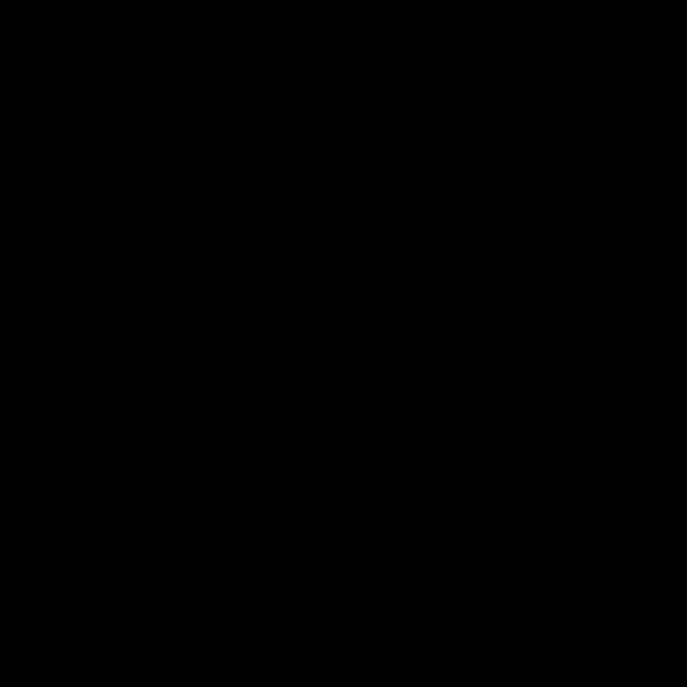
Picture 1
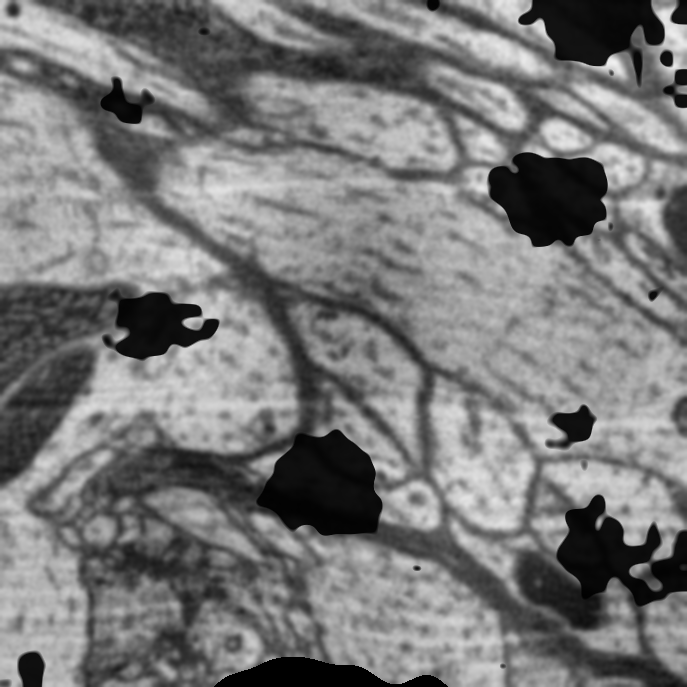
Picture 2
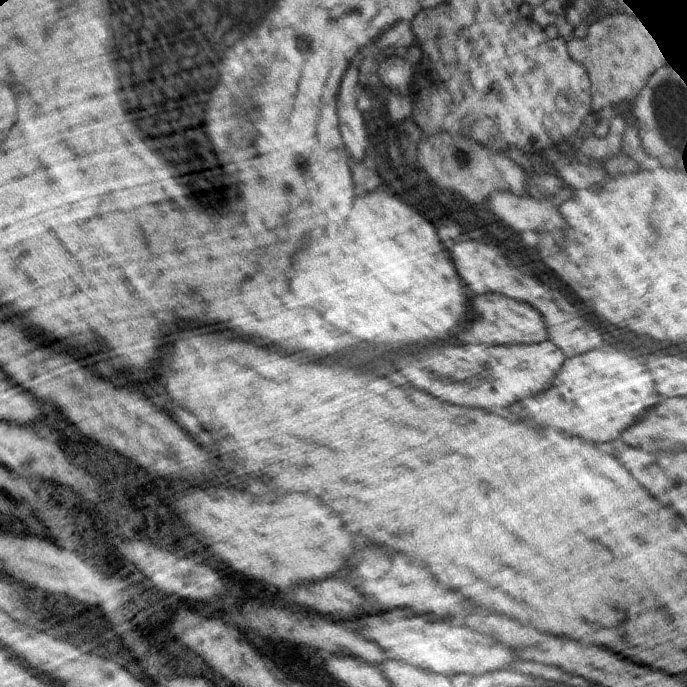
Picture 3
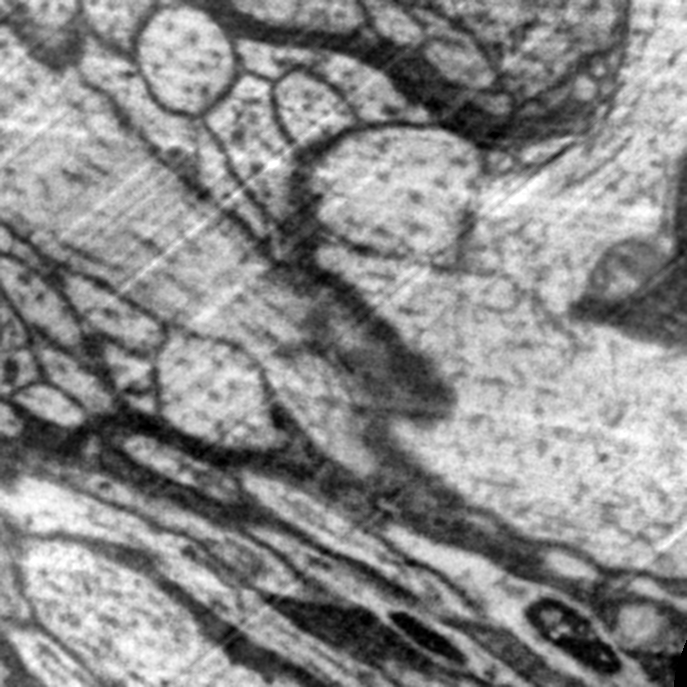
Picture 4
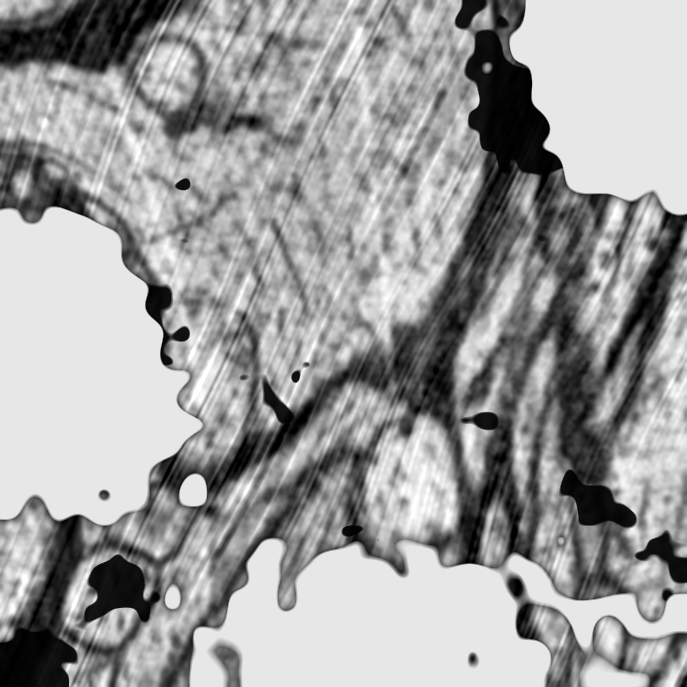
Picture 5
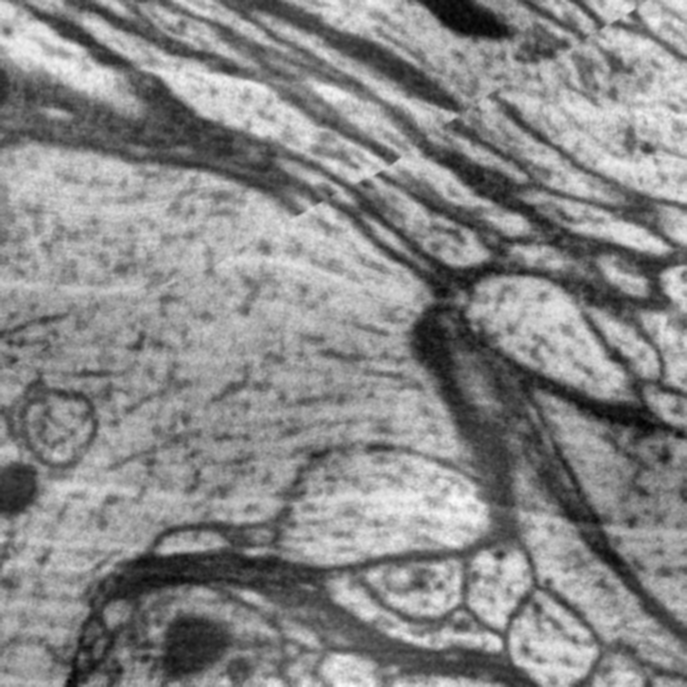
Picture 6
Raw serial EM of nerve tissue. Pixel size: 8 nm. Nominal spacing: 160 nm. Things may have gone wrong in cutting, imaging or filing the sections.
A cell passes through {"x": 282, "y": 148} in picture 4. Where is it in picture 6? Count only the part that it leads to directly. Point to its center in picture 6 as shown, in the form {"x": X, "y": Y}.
{"x": 498, "y": 582}

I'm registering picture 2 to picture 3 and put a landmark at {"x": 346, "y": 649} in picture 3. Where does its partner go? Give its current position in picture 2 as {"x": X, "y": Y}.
{"x": 560, "y": 152}

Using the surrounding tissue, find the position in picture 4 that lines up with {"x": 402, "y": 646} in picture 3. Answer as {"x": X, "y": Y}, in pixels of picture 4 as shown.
{"x": 89, "y": 375}

